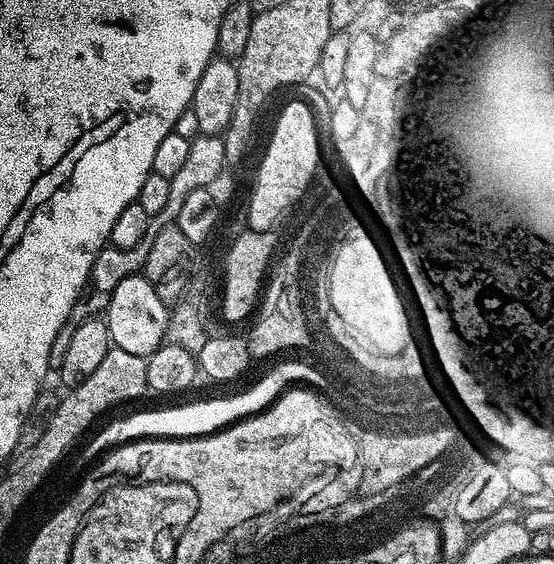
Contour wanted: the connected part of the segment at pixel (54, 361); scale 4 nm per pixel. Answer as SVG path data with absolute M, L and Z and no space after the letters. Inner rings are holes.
M200 133L191 141L191 152L187 156L187 161L179 167L179 172L175 172L175 176L170 178L171 193L169 193L163 209L149 216L147 232L144 234L143 240L139 240L139 244L135 244L135 248L119 248L109 244L106 245L104 250L99 252L99 256L95 256L95 264L91 264L91 272L87 276L87 284L81 289L81 294L77 297L77 303L73 305L71 316L63 324L63 328L59 328L59 332L55 336L55 344L51 344L50 367L61 367L63 355L67 352L67 344L71 340L75 328L79 328L79 324L83 324L89 318L98 317L105 311L107 304L111 300L111 292L115 292L115 287L119 285L119 280L123 280L132 274L142 273L147 260L147 252L151 252L151 244L157 239L159 232L163 232L163 228L176 223L179 216L179 208L183 208L183 200L187 200L187 196L191 196L191 192L212 187L214 185L212 182L220 174L223 174L223 171L226 169L226 161L224 137L216 134Z

